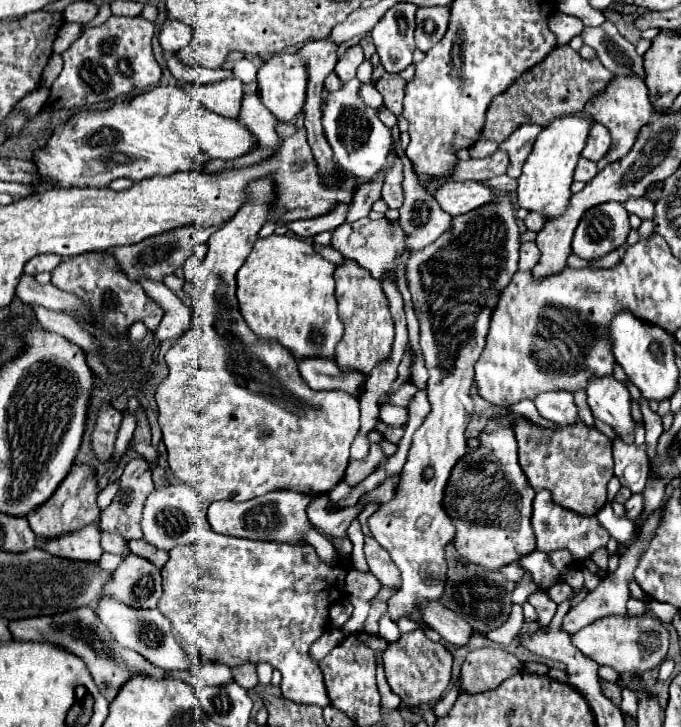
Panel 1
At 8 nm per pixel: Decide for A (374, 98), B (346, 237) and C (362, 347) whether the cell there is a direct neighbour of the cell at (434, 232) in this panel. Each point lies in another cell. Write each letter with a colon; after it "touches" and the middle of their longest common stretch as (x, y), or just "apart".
A: apart
B: touches (404, 236)
C: apart

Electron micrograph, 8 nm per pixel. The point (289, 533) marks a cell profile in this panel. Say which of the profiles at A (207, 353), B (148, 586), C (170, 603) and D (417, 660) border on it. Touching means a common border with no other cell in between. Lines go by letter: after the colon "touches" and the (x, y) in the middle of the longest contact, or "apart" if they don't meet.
A: touches (262, 495)
B: apart
C: touches (257, 539)
D: apart

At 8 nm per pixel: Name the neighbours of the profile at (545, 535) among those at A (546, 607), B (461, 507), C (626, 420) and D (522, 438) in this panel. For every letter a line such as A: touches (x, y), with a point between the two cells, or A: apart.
A: apart
B: touches (531, 522)
C: apart
D: touches (561, 505)

